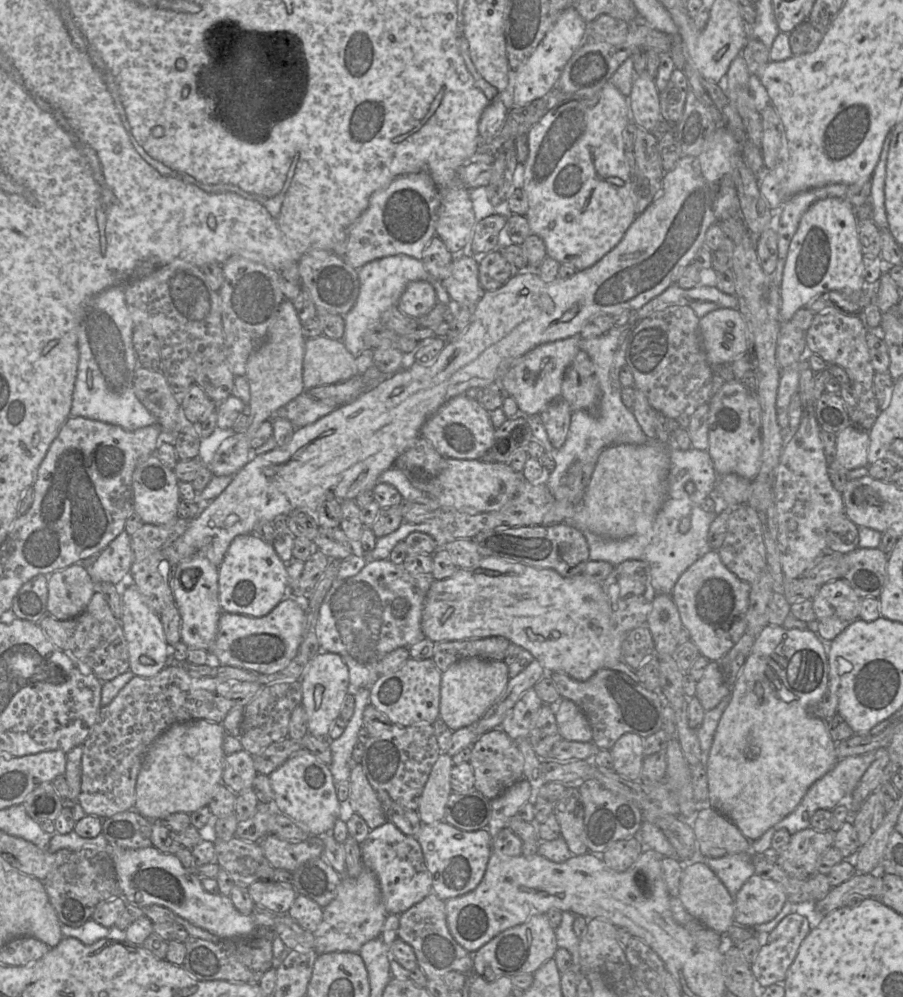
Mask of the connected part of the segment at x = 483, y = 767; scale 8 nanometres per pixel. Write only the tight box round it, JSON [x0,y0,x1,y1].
[470,728,524,800]

